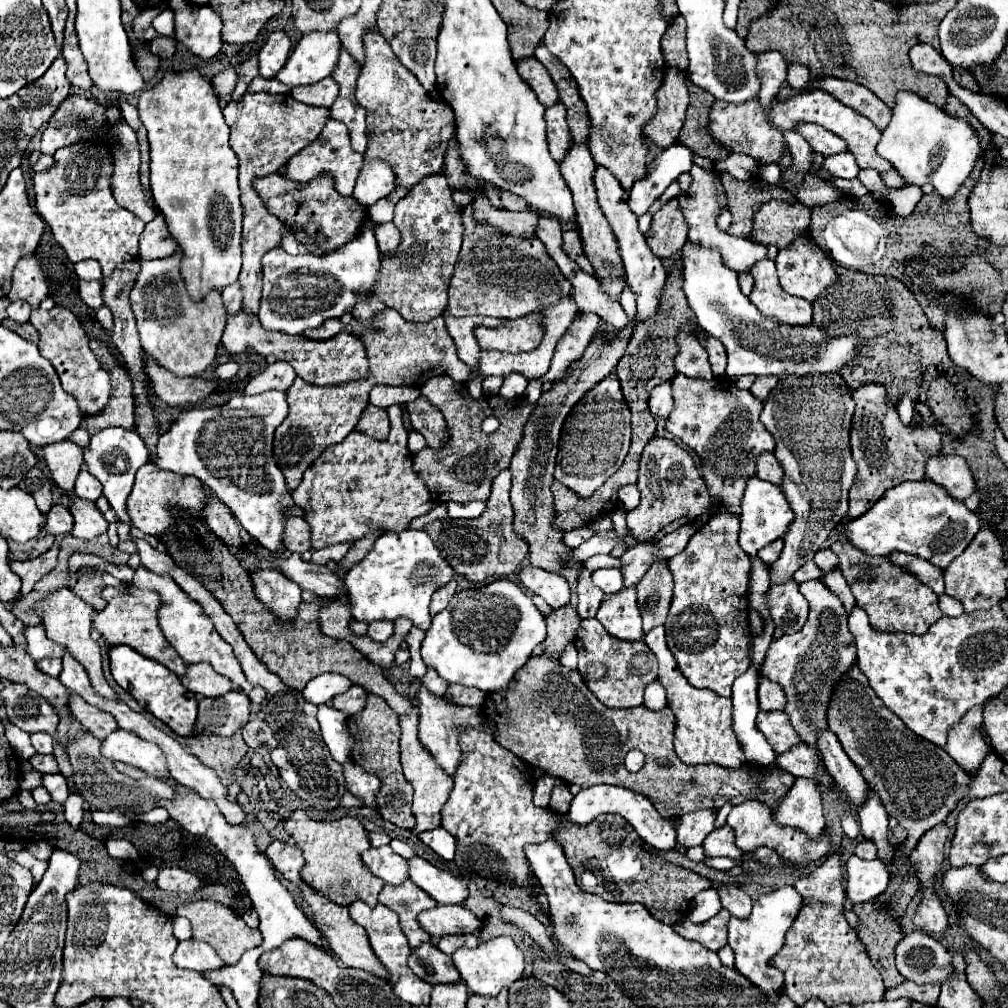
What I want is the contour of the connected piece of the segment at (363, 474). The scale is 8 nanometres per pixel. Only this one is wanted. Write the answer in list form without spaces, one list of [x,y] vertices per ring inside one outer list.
[[[388,406],[386,412],[390,416],[390,434],[386,440],[376,440],[354,430],[342,442],[326,448],[292,492],[294,502],[304,510],[304,520],[312,528],[312,548],[356,542],[376,528],[400,532],[416,516],[432,508],[430,490],[412,468],[402,406]]]

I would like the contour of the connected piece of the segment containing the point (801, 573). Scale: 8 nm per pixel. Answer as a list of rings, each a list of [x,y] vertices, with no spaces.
[[[810,560],[810,562],[806,562],[798,572],[796,572],[796,582],[798,584],[802,584],[802,582],[806,582],[806,580],[814,580],[814,578],[820,578],[820,568]]]

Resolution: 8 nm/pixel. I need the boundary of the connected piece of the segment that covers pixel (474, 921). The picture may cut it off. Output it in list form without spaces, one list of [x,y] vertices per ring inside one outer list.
[[[436,906],[420,914],[418,922],[434,938],[448,934],[474,934],[482,930],[482,922],[464,906]]]

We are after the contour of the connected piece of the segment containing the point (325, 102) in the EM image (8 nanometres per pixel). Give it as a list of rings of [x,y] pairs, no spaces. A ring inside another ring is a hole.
[[[324,78],[318,84],[312,84],[312,86],[292,88],[292,96],[298,102],[310,104],[310,106],[326,106],[326,108],[330,108],[332,102],[338,96],[338,84],[332,82],[330,78]]]

